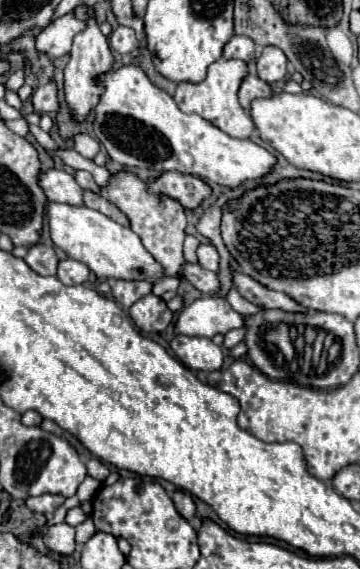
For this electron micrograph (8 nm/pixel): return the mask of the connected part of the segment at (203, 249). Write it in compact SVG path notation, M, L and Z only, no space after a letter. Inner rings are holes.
M201 244L197 250L197 256L199 256L199 264L205 270L215 270L215 272L219 270L219 254L211 244Z

